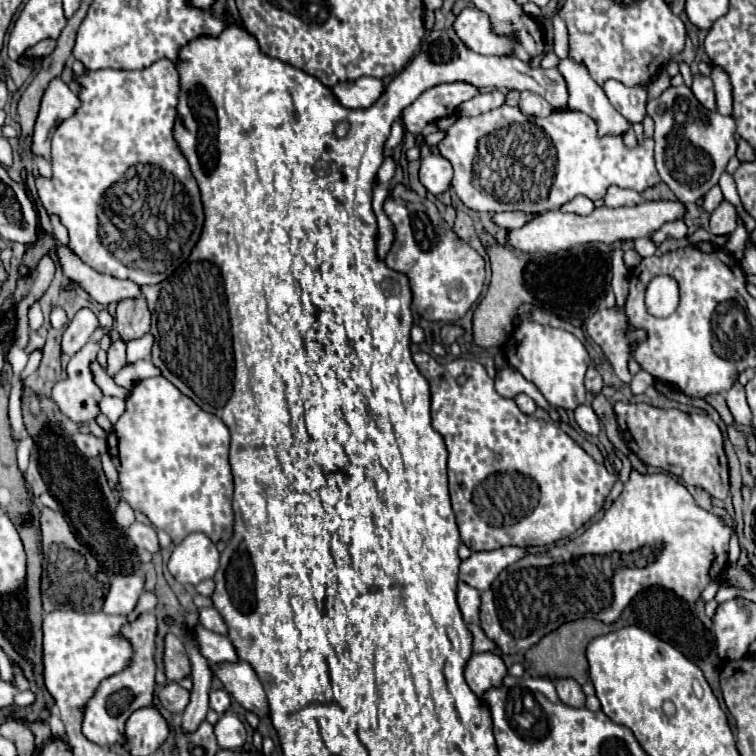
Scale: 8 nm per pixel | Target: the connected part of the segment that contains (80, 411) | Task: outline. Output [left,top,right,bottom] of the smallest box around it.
[53,327,109,423]

